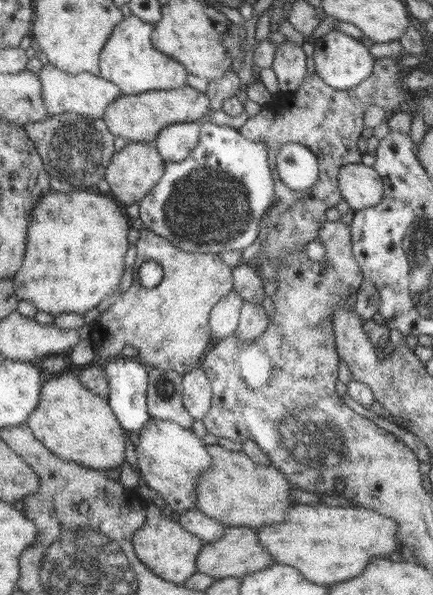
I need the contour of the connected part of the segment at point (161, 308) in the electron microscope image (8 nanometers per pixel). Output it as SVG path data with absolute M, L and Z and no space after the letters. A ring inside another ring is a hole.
M141 228L139 230L139 239L135 242L135 248L137 249L135 263L132 267L132 283L127 291L123 292L113 301L110 301L108 305L105 306L105 311L100 313L92 324L89 324L89 336L88 338L92 342L94 351L97 353L97 356L101 356L103 360L106 360L106 363L115 360L120 355L120 350L124 346L133 346L133 348L137 348L138 357L135 359L138 360L143 367L147 369L151 368L160 368L161 370L174 370L179 374L184 375L185 373L189 372L197 368L197 362L201 360L201 358L205 357L205 354L208 352L209 346L213 344L213 337L214 334L211 332L210 329L210 312L214 309L214 306L218 304L219 301L222 300L223 297L227 296L231 291L233 291L233 277L232 272L233 269L229 267L226 263L223 262L223 259L219 257L219 253L213 252L191 252L181 250L179 247L175 246L174 243L169 242L166 238L161 238L158 234L155 234L153 231L148 230L147 228ZM144 262L158 262L161 265L161 268L164 270L163 280L161 284L158 284L155 288L145 288L139 284L137 280L137 269L144 263Z

